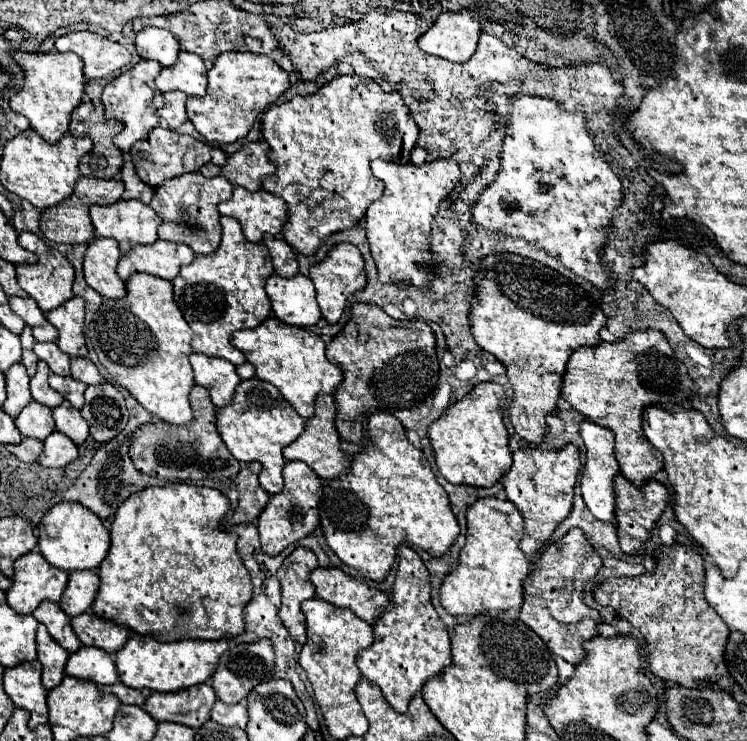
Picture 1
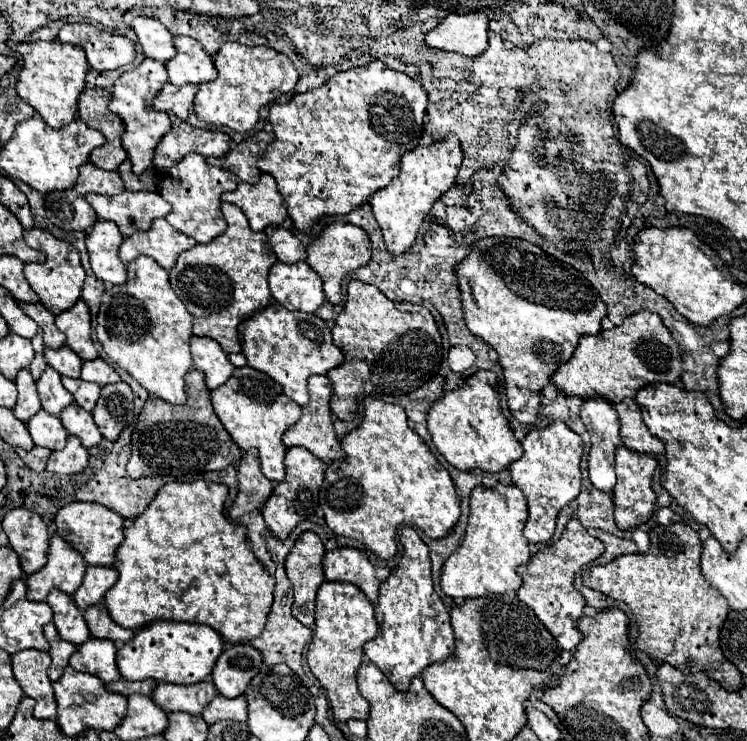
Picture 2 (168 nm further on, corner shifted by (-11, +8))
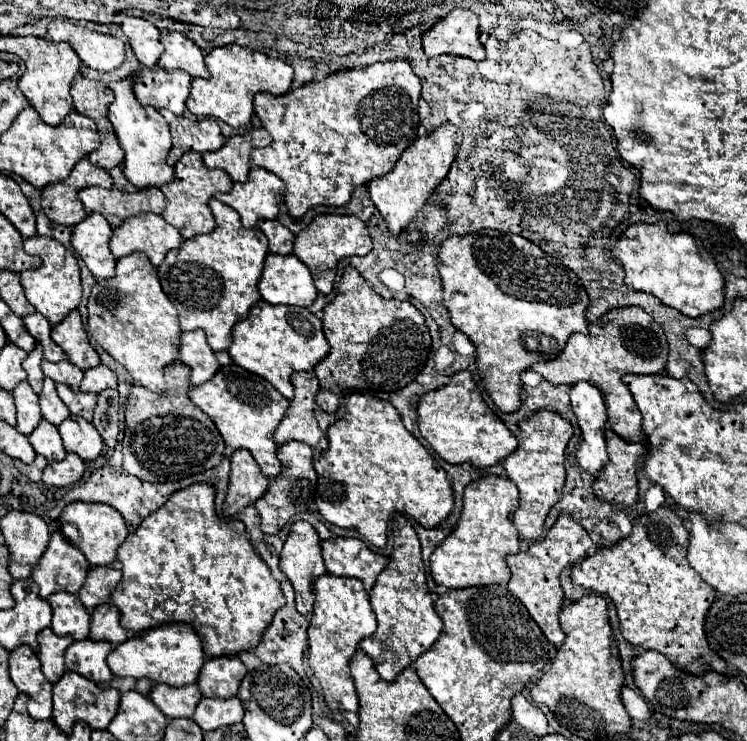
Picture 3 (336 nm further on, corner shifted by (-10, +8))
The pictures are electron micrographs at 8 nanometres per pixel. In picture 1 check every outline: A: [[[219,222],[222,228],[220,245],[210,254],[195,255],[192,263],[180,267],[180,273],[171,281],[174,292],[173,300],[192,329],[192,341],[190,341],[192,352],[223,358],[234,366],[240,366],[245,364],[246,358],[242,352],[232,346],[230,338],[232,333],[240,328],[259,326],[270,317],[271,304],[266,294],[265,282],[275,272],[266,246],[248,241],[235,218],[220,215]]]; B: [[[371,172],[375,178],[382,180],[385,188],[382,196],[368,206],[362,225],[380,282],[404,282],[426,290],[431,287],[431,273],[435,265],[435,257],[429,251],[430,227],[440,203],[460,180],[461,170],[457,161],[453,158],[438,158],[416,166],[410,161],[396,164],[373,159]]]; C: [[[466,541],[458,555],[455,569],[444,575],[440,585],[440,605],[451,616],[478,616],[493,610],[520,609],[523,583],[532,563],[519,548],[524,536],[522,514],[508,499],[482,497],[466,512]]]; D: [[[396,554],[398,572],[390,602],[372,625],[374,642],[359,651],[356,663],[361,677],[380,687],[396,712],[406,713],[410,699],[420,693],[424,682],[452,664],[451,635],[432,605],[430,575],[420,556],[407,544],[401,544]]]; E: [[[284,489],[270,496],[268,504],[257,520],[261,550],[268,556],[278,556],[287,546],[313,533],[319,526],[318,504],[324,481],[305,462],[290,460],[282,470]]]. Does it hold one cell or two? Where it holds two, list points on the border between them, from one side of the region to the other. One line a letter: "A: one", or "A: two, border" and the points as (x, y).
A: one
B: one
C: one
D: one
E: one

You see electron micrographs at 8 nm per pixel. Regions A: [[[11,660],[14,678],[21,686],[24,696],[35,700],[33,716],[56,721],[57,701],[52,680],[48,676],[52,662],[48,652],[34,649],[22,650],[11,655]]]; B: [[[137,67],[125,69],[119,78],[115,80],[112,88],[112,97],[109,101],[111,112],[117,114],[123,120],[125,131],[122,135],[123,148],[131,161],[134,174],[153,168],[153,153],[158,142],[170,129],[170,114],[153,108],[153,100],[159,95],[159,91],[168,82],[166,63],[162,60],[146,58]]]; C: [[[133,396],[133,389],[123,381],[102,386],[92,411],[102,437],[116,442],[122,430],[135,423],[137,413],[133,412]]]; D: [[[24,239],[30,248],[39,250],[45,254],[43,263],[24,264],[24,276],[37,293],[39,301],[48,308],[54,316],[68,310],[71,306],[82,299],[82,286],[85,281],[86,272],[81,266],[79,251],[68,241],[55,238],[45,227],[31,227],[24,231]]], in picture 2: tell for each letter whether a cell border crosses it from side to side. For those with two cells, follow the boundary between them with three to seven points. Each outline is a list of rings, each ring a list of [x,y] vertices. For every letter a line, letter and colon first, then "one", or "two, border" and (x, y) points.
A: one
B: one
C: one
D: one

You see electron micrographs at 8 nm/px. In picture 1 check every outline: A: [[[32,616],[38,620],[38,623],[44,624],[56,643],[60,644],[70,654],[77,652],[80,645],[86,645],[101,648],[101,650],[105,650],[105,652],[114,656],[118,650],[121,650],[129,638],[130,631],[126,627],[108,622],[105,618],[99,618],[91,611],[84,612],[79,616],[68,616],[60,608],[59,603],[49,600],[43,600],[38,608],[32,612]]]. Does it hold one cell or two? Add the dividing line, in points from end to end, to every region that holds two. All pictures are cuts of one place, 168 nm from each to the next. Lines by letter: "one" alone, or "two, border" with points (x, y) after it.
A: two, border (71, 617), (72, 631), (81, 644)

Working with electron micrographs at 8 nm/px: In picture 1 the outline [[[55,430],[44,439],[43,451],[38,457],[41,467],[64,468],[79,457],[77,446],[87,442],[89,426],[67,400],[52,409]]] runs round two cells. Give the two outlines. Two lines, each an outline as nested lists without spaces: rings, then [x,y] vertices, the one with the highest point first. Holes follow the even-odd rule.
[[[63,400],[60,406],[52,409],[52,418],[55,430],[63,436],[68,436],[74,444],[80,446],[87,442],[89,437],[89,426],[80,413],[80,409],[72,407],[67,400]]]
[[[54,430],[44,439],[43,451],[38,457],[41,467],[64,468],[79,457],[77,445],[63,436],[61,432]]]

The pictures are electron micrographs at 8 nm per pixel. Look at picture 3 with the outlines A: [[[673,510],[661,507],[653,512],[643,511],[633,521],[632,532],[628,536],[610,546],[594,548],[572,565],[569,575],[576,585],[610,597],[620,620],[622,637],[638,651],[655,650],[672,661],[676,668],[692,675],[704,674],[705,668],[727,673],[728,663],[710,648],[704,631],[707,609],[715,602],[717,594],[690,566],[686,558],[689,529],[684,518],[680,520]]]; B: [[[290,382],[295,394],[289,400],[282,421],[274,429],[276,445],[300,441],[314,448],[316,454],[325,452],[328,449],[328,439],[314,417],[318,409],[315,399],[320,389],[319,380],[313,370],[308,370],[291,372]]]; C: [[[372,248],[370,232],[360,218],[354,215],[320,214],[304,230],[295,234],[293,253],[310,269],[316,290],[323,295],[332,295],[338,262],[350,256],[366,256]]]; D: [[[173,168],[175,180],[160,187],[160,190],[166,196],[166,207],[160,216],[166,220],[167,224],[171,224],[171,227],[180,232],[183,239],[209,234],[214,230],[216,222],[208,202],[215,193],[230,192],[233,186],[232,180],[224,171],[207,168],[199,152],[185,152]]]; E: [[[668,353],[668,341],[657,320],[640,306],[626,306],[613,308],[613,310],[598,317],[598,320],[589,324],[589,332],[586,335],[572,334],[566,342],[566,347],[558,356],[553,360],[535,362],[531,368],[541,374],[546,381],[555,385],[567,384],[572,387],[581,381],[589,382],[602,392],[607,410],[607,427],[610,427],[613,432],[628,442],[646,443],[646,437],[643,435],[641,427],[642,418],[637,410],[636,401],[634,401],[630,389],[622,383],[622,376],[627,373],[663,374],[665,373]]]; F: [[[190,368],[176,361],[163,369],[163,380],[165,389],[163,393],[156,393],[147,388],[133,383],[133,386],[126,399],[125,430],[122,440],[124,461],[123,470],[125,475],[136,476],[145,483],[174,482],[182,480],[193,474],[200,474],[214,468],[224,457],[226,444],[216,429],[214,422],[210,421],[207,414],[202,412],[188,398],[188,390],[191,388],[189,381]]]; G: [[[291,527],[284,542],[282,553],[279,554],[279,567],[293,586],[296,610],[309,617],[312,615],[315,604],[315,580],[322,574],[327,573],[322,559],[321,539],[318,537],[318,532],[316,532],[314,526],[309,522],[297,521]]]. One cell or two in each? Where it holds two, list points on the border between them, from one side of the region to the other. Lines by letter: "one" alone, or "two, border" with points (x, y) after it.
A: one
B: one
C: one
D: one
E: one
F: one
G: one

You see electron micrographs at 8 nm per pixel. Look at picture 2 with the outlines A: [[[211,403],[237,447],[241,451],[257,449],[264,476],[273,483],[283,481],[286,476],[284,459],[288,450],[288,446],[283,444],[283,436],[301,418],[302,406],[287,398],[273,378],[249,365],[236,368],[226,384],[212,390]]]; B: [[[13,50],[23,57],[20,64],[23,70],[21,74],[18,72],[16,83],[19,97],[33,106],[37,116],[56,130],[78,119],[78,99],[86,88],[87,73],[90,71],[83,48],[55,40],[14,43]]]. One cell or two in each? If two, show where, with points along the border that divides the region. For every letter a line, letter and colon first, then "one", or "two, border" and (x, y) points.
A: one
B: one

